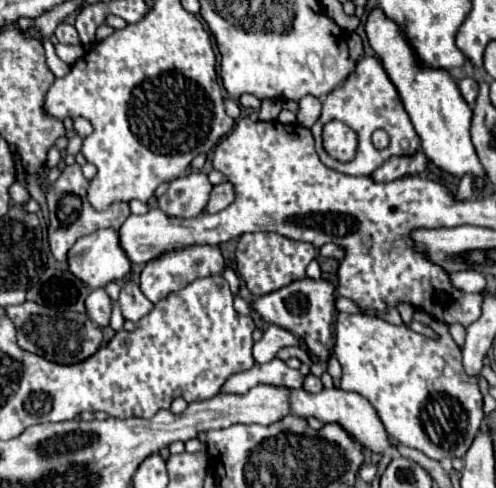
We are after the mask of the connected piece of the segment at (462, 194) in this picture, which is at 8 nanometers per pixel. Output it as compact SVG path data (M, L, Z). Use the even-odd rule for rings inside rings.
M466 174L462 180L460 180L460 186L458 186L458 194L456 198L472 198L474 196L474 178L472 174Z

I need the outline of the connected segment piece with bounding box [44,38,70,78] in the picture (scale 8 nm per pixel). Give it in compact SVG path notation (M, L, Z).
M44 38L44 50L46 50L46 58L48 58L48 68L54 72L56 78L62 78L64 74L68 74L70 66L66 62L62 62L52 50L50 50L50 40Z

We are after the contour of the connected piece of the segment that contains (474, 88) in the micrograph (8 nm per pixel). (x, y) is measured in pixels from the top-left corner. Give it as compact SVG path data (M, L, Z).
M464 78L464 80L458 82L458 88L460 88L460 94L466 100L466 104L474 106L474 100L476 100L476 94L478 94L478 82L472 80L472 78Z

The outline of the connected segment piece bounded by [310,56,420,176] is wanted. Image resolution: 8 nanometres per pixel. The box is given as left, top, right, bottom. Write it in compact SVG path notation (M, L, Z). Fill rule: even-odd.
M364 56L356 62L356 70L338 86L334 88L326 100L322 102L322 114L316 120L316 124L310 128L314 140L316 140L316 152L322 160L322 164L326 164L328 168L340 172L340 174L348 174L348 176L368 176L370 172L374 172L376 168L380 168L388 158L392 156L400 156L400 154L416 154L420 150L420 136L416 134L408 112L404 110L402 98L396 90L396 86L392 84L392 80L388 78L382 62L374 56ZM334 118L340 118L344 124L348 124L356 134L358 134L358 156L348 162L342 164L330 156L326 156L324 148L322 148L322 126ZM376 128L382 128L388 132L390 136L390 146L386 150L376 150L372 146L372 132Z

